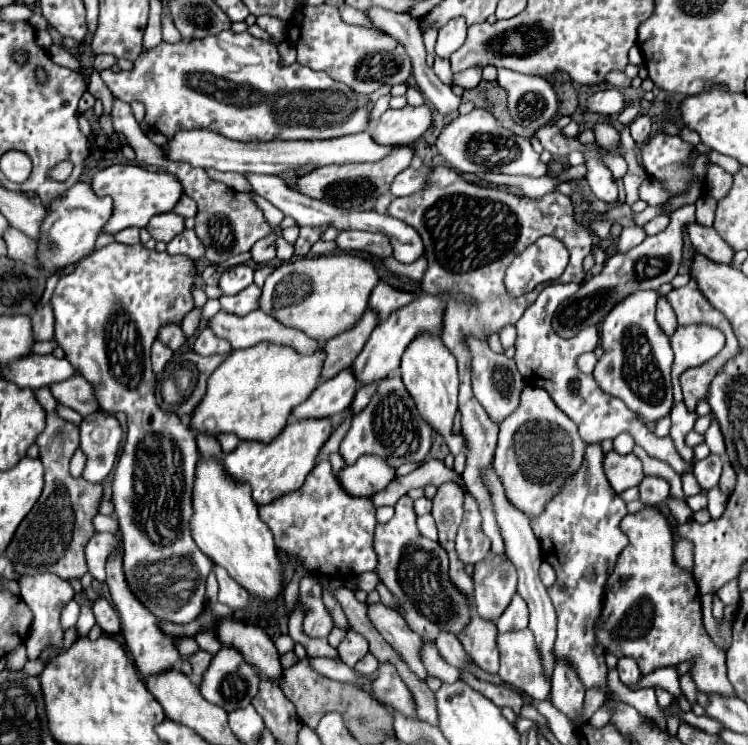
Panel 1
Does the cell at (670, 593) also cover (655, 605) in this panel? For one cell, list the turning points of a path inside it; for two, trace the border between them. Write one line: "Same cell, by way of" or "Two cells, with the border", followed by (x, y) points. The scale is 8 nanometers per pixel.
Same cell, by way of (664, 602)

